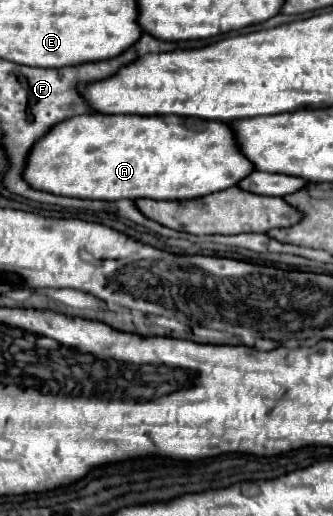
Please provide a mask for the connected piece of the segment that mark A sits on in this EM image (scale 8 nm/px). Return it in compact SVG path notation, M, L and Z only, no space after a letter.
M85 114L69 118L53 126L45 138L39 138L31 158L27 158L27 182L35 190L51 192L69 198L91 198L91 200L191 200L211 192L231 188L253 170L251 162L237 150L235 136L225 122L199 120L199 130L195 120L181 116L103 116Z

